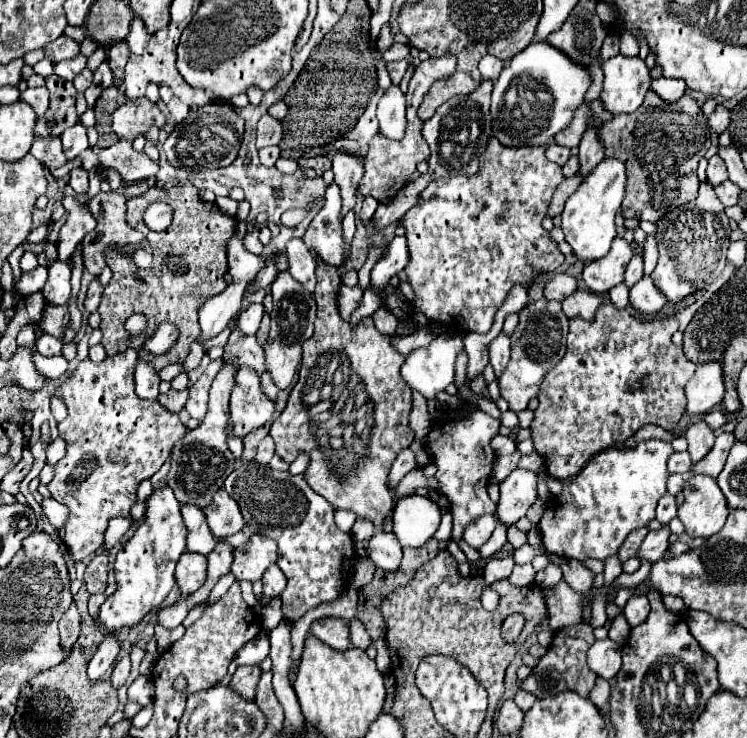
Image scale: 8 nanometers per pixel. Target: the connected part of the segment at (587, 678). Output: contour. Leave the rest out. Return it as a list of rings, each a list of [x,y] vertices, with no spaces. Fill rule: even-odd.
[[[556,633],[554,641],[550,645],[550,653],[544,655],[540,659],[538,667],[536,667],[536,675],[534,675],[534,669],[532,669],[530,677],[526,681],[520,681],[520,687],[528,689],[530,693],[536,693],[538,699],[548,697],[548,695],[556,695],[558,691],[564,691],[564,689],[578,691],[578,695],[588,697],[598,675],[594,671],[590,671],[590,667],[586,665],[586,651],[588,651],[588,643],[586,641],[562,637],[560,633]]]

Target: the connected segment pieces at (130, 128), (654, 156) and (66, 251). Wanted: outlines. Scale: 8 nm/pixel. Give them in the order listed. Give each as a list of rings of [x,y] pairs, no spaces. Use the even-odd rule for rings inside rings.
[[[136,97],[128,99],[124,105],[120,105],[112,113],[112,129],[120,139],[132,141],[138,135],[144,135],[152,125],[162,127],[164,125],[164,115],[146,97]]]
[[[648,91],[638,111],[616,115],[612,121],[604,123],[600,127],[600,139],[606,147],[606,157],[616,157],[628,165],[628,193],[620,209],[624,217],[638,217],[656,223],[664,213],[698,197],[700,181],[696,175],[696,167],[710,147],[710,129],[706,123],[706,115],[690,95],[684,95],[680,101],[668,103],[654,91]]]
[[[68,195],[62,199],[64,209],[66,209],[66,223],[60,229],[60,239],[58,239],[58,259],[70,259],[78,243],[84,239],[86,233],[94,229],[94,217],[88,209],[86,203],[78,201],[74,195]]]

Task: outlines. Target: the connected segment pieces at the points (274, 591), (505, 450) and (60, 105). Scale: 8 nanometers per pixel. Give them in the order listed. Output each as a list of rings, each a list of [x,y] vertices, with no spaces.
[[[272,565],[266,569],[264,577],[262,577],[262,583],[264,583],[264,595],[268,599],[274,599],[274,597],[280,597],[282,591],[286,589],[286,577],[284,573],[280,571],[278,565]]]
[[[496,433],[496,435],[492,437],[492,441],[490,441],[490,447],[494,449],[496,455],[510,455],[510,453],[514,453],[516,443],[514,443],[510,437]]]
[[[58,75],[46,77],[46,87],[50,91],[50,107],[44,117],[36,123],[36,135],[60,135],[68,125],[78,121],[76,115],[76,87],[72,81],[64,81]]]

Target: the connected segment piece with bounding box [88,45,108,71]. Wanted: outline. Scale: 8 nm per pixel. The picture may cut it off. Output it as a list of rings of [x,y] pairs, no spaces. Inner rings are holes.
[[[98,45],[98,49],[88,57],[88,67],[90,67],[92,71],[96,71],[96,67],[106,59],[106,53],[108,53],[108,47]]]

